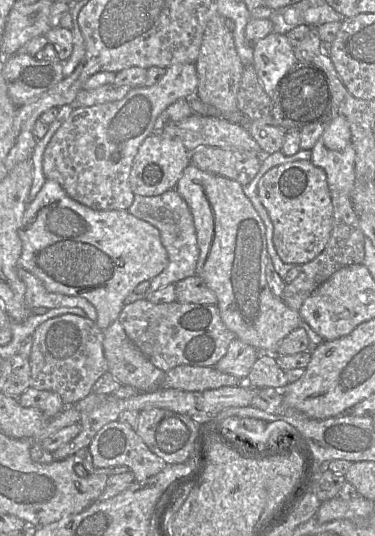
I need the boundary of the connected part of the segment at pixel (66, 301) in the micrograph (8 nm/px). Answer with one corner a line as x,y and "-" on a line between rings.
21,267
18,268
18,275
25,283
25,302
30,309
79,307
85,311
89,319
97,321
96,308
85,298
49,292
37,277

